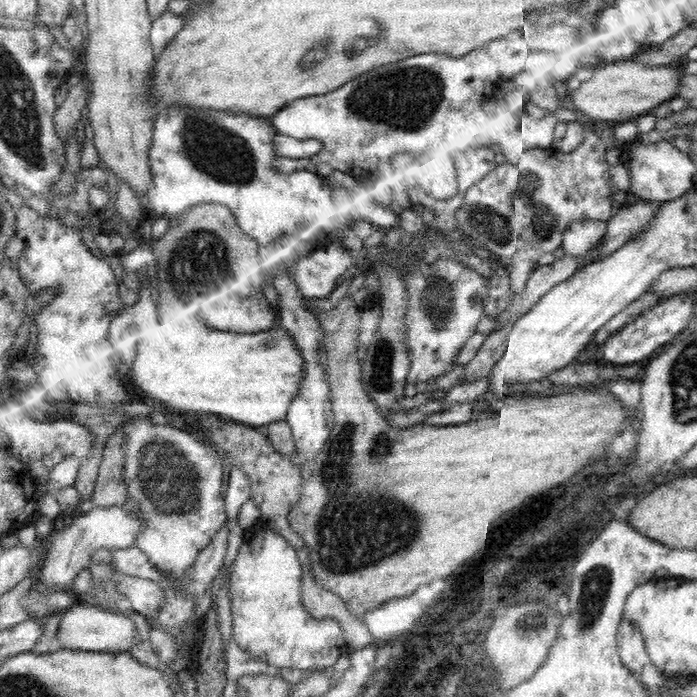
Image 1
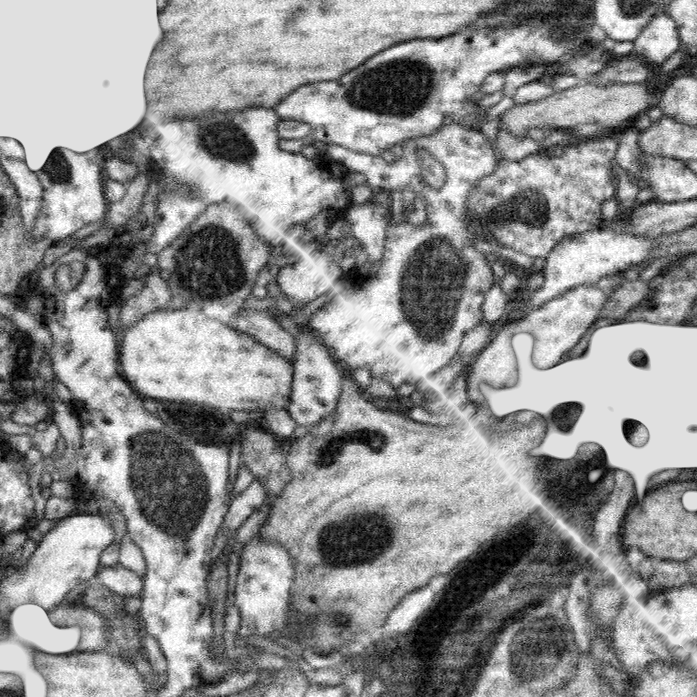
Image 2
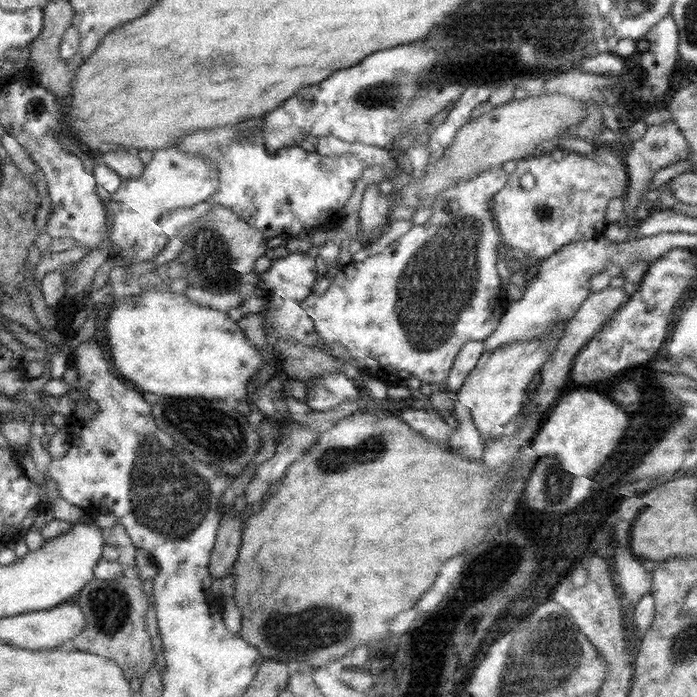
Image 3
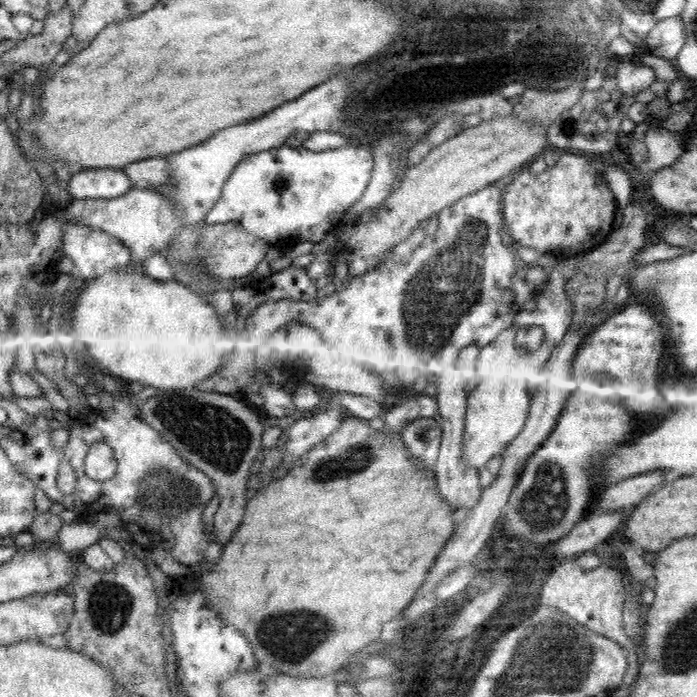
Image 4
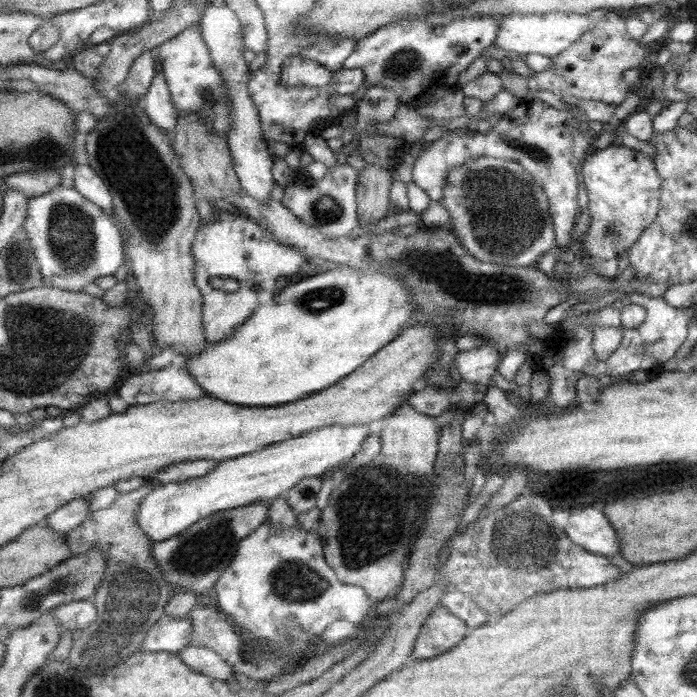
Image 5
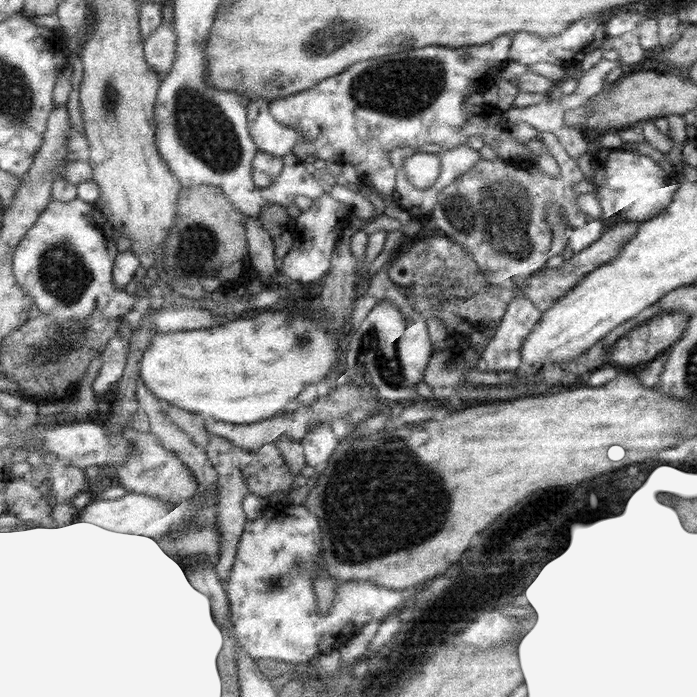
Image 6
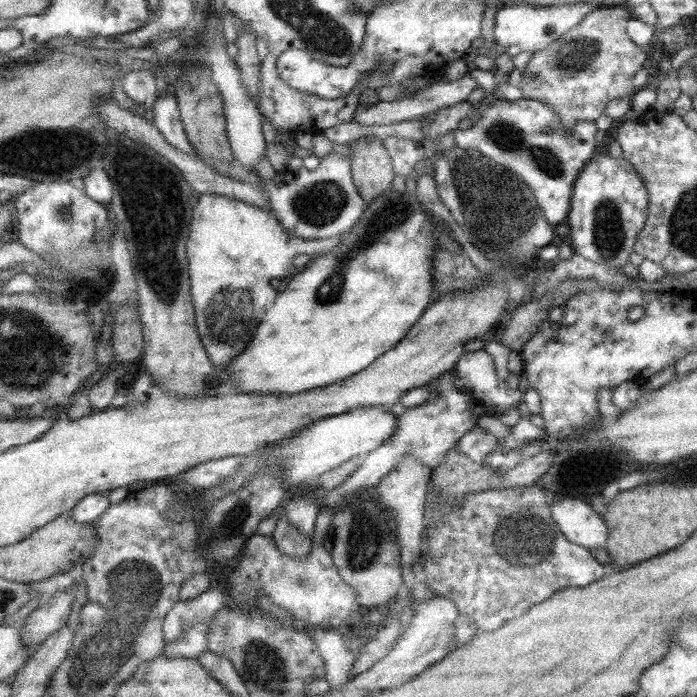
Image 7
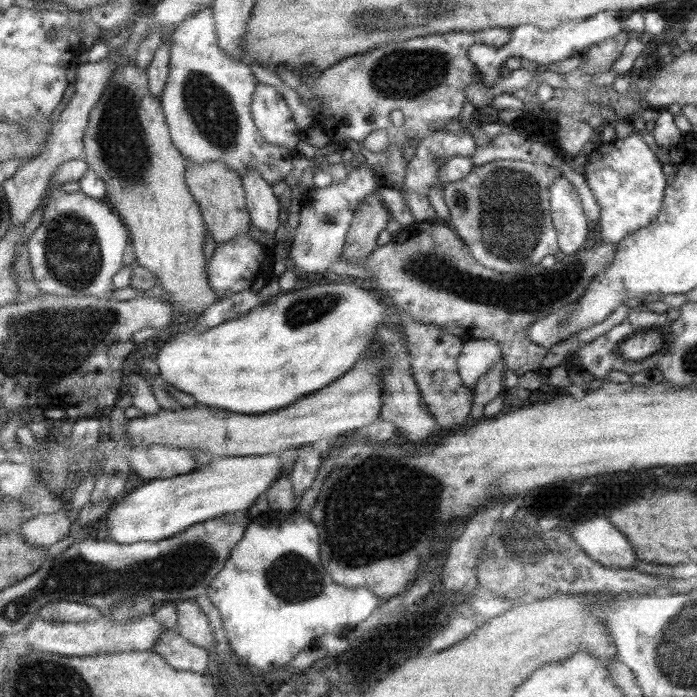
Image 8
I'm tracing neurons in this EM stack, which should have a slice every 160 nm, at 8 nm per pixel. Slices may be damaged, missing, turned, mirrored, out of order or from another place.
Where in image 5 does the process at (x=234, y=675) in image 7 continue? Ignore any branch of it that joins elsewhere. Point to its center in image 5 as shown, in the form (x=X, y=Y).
(x=207, y=662)

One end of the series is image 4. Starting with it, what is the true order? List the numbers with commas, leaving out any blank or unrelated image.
4, 3, 2, 1, 6, 8, 5, 7

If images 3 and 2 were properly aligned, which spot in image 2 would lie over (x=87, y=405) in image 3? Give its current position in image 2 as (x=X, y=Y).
(x=86, y=406)

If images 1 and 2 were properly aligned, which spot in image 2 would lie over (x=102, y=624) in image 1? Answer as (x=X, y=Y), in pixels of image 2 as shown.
(x=103, y=622)

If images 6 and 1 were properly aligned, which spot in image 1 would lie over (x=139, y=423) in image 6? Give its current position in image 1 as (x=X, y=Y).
(x=152, y=423)

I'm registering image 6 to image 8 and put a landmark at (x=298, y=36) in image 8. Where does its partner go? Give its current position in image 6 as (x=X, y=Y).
(x=289, y=42)

